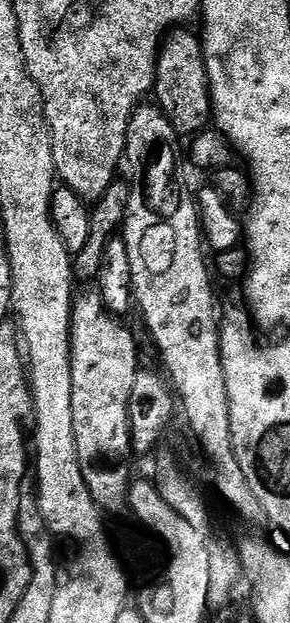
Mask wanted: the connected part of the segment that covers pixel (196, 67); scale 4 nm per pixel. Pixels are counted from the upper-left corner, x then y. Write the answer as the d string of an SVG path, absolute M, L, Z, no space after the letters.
M175 28L164 37L159 48L159 63L155 69L153 98L169 124L173 124L175 133L180 136L197 135L212 125L211 85L198 33L190 34L187 28Z

